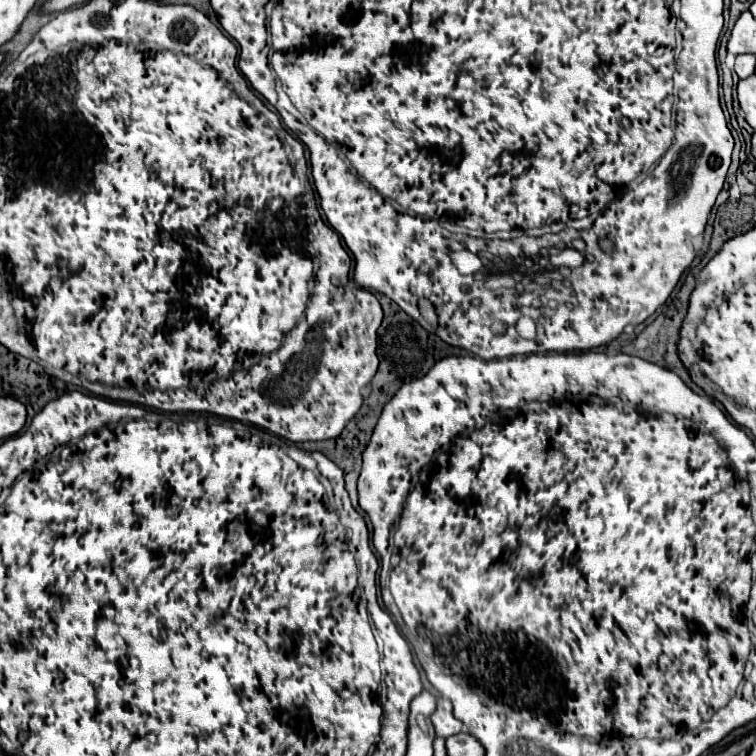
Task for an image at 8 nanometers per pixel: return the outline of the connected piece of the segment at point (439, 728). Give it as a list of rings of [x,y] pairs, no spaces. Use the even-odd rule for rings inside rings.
[[[437,699],[437,709],[435,713],[431,715],[431,721],[433,721],[433,727],[435,727],[435,733],[439,737],[449,737],[449,735],[455,735],[455,733],[461,733],[463,729],[463,723],[453,715],[453,705],[451,701],[447,699]]]

